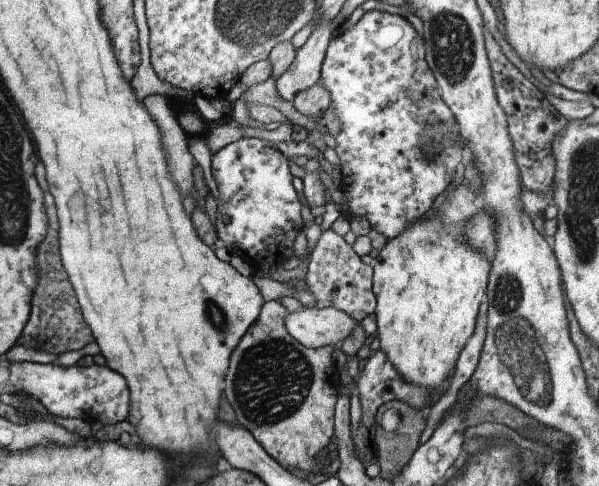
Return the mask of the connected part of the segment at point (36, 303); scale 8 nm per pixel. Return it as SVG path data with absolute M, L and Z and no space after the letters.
M46 191L46 207L50 207L50 239L46 239L46 247L36 247L36 259L38 259L38 287L32 297L32 315L22 331L20 344L32 347L33 350L41 350L49 354L60 356L65 352L80 350L95 341L90 327L85 323L80 311L80 305L76 301L76 295L68 275L62 267L60 256L60 241L58 240L58 217L56 203L50 192Z

